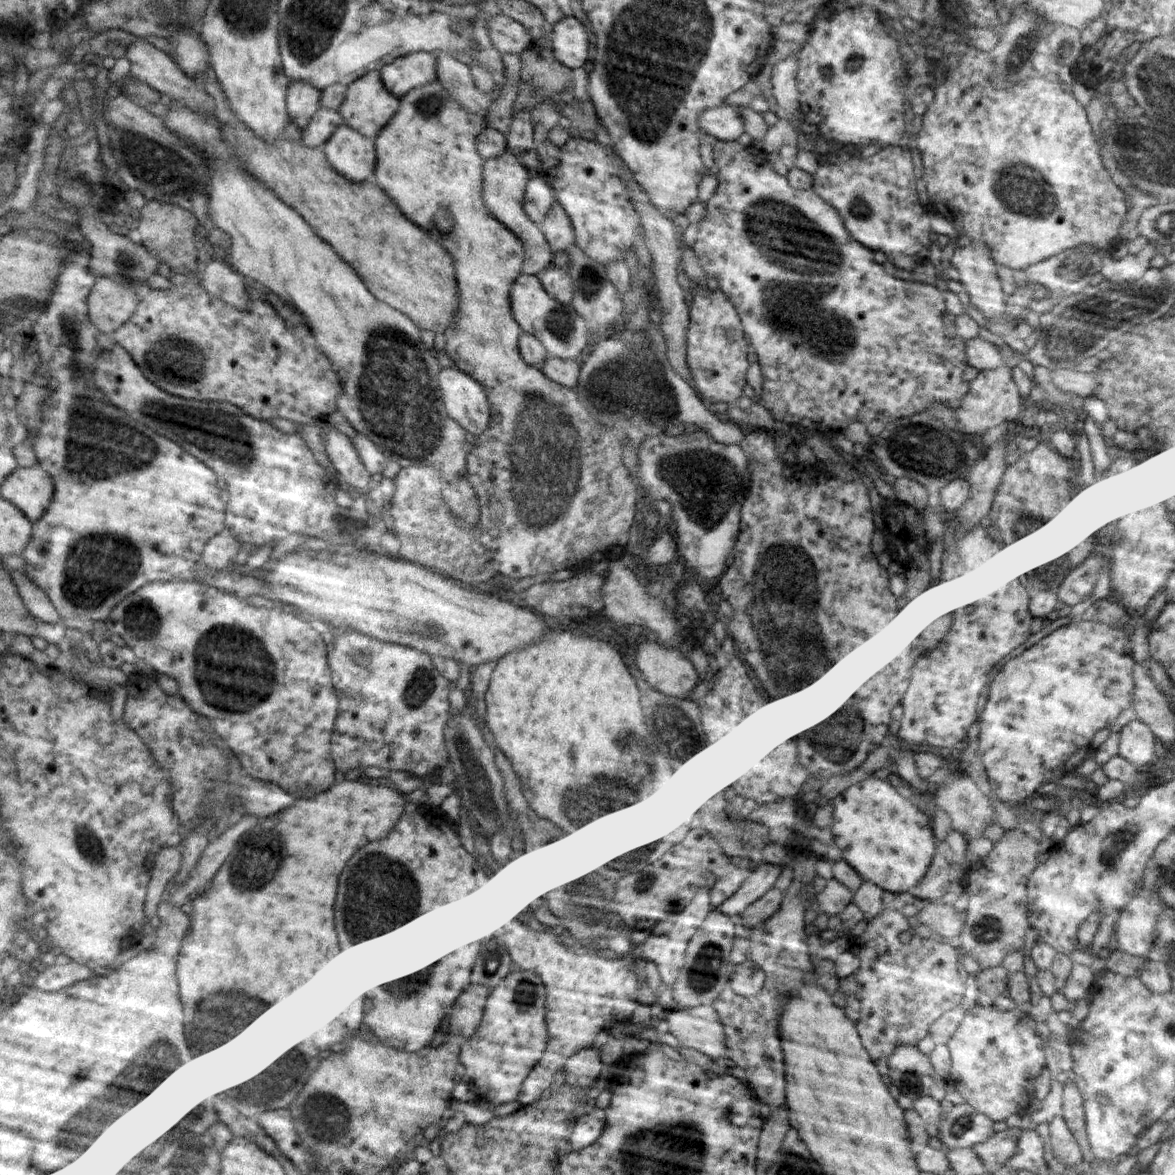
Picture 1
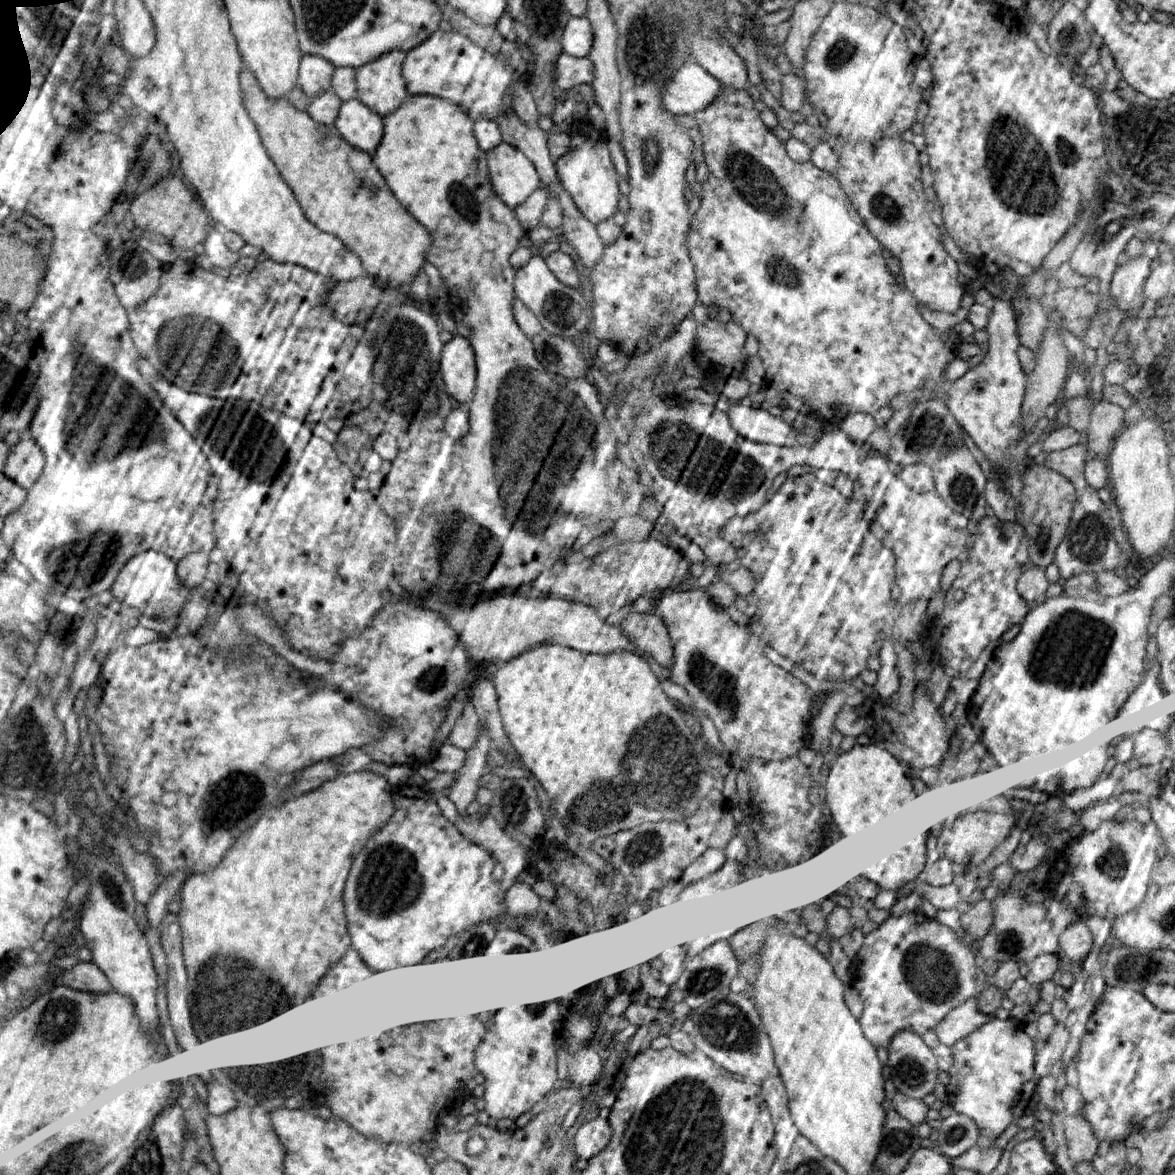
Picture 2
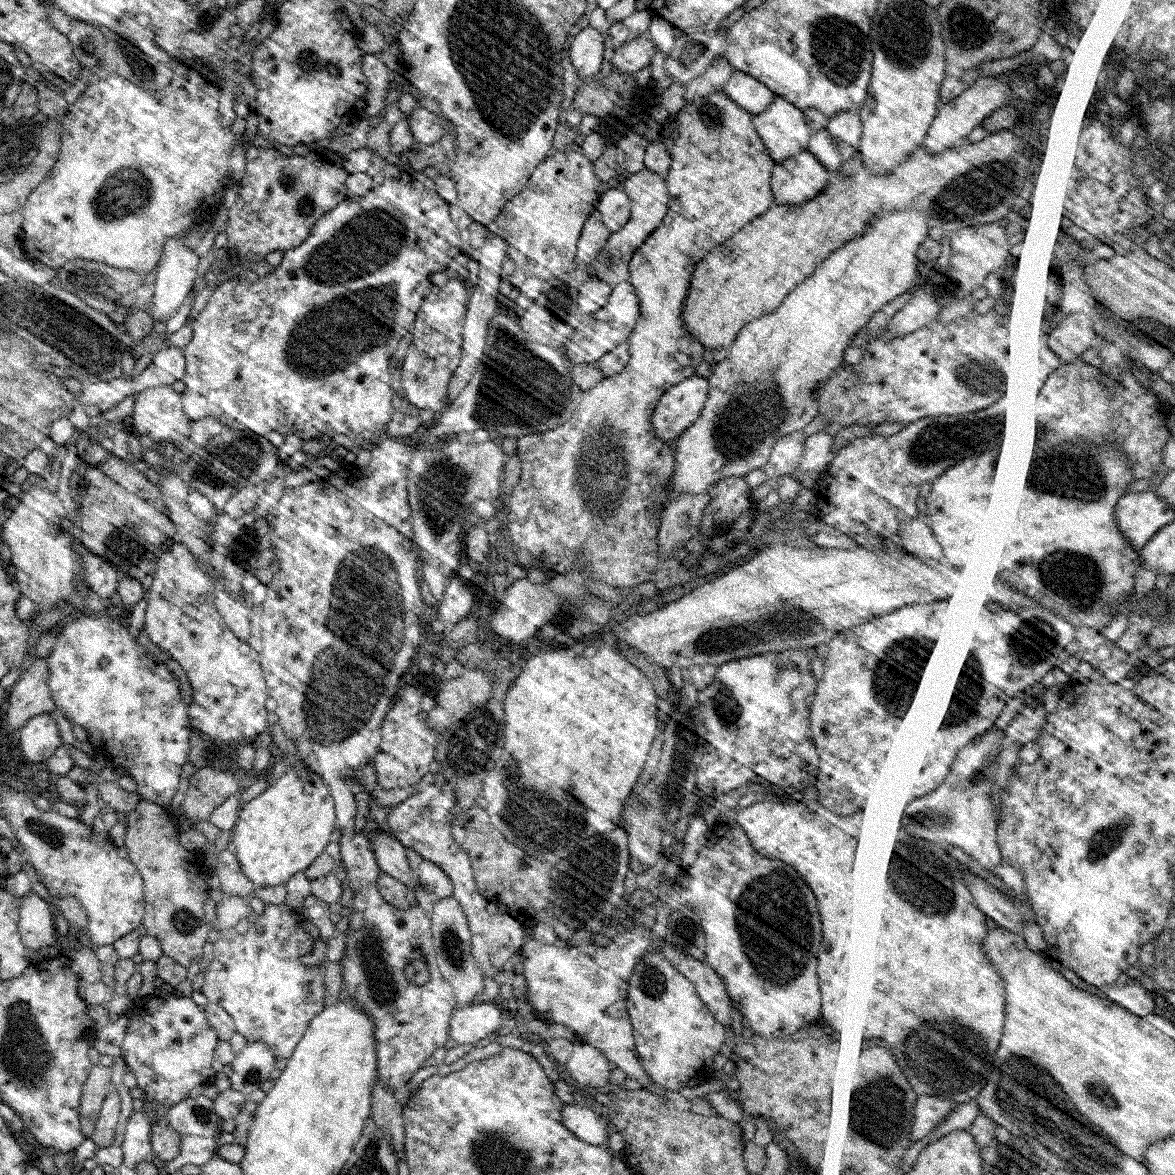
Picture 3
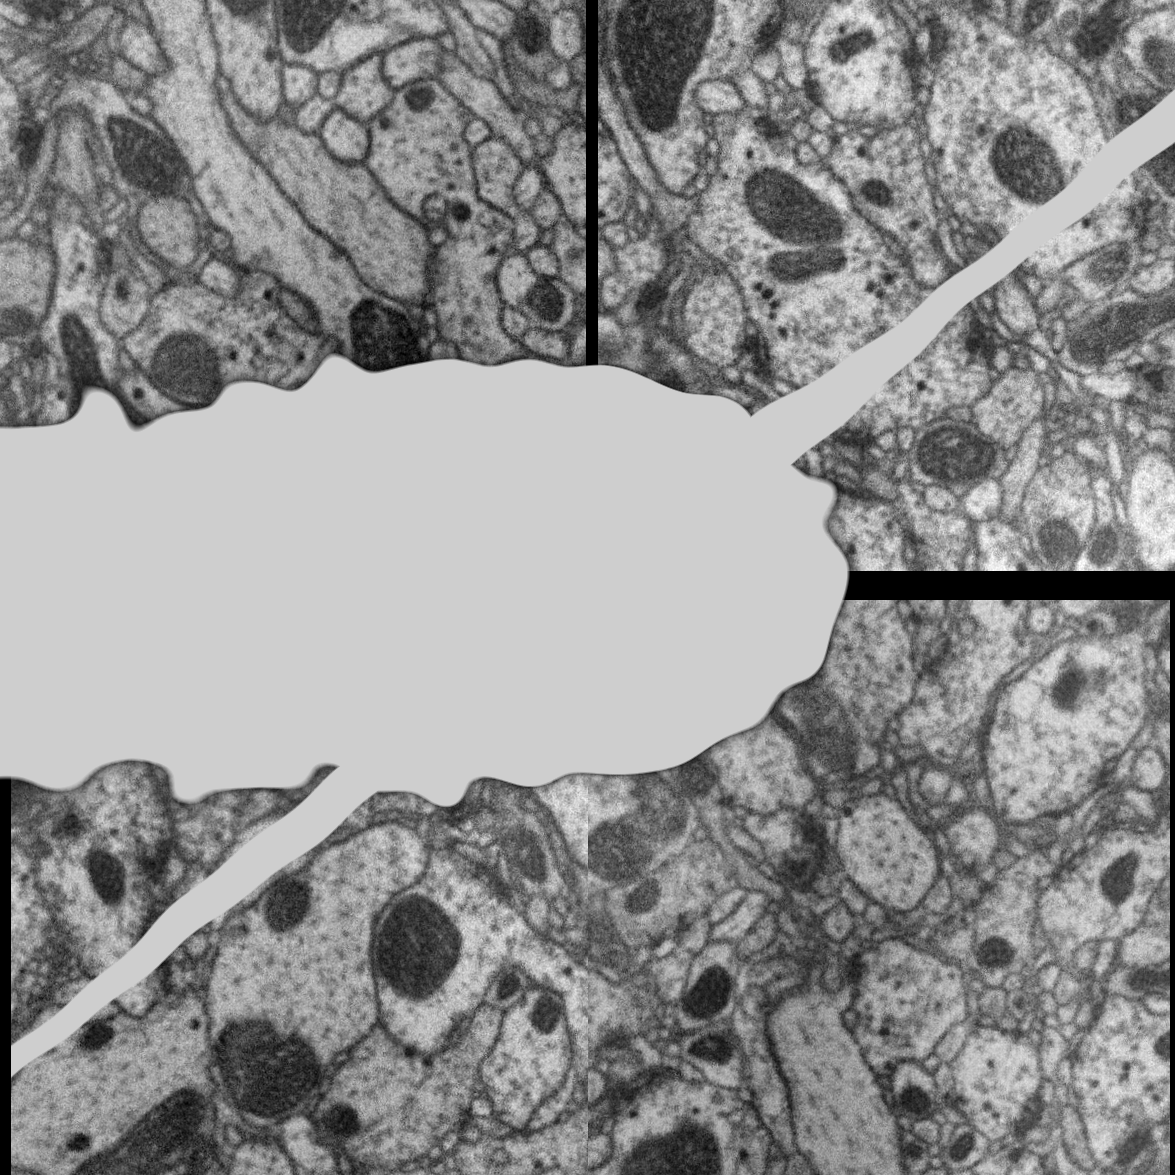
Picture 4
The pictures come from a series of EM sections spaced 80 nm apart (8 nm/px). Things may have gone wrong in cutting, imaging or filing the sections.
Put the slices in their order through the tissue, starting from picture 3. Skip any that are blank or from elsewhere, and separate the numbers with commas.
3, 1, 4, 2

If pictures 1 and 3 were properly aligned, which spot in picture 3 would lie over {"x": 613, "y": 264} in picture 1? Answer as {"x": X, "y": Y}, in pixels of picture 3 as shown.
{"x": 537, "y": 268}

